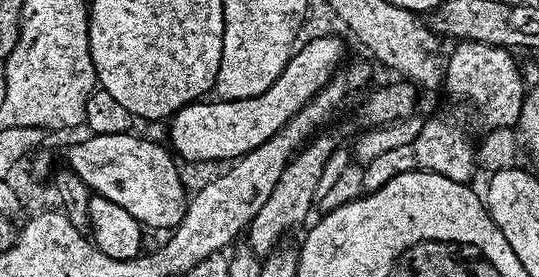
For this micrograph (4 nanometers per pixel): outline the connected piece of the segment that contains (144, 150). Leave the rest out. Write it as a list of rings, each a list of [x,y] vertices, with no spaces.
[[[131,132],[121,134],[88,135],[88,140],[75,144],[67,152],[66,163],[77,175],[87,183],[90,191],[97,196],[115,202],[122,209],[127,210],[143,226],[151,230],[174,230],[187,212],[189,193],[183,188],[179,177],[179,167],[176,157],[166,147],[154,144],[151,140],[142,140]]]

